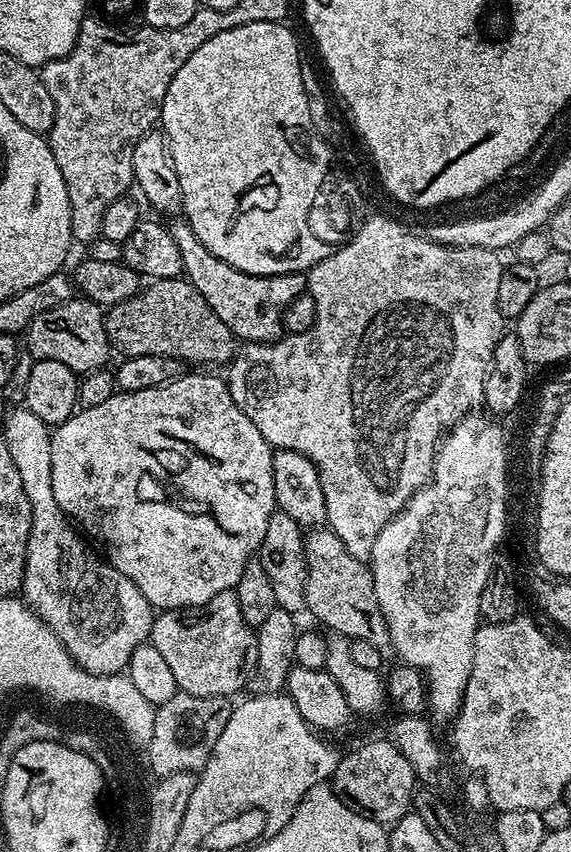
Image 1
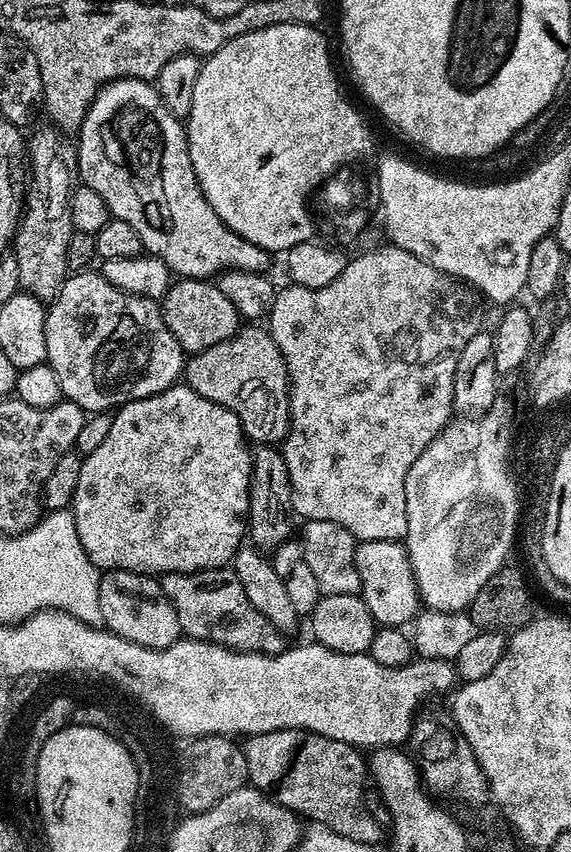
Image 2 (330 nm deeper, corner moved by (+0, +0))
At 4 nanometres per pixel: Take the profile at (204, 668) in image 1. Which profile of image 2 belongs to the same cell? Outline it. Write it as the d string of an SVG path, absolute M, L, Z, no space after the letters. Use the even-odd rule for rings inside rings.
M231 567L206 568L202 572L166 572L159 577L166 598L178 614L181 633L190 640L205 640L236 652L258 652L279 656L285 651L285 633L279 632L265 616L254 610L238 574Z

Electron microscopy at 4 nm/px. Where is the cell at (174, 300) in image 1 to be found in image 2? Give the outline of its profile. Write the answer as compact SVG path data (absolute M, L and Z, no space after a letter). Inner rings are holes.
M244 326L226 342L191 353L184 366L183 383L202 398L220 404L238 418L245 437L260 446L276 446L288 434L288 371L286 362L264 326Z

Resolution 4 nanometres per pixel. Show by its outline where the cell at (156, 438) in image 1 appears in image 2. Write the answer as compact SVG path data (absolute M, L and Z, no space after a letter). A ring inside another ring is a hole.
M173 386L150 398L132 400L129 404L120 405L114 415L110 432L103 439L102 444L92 453L83 457L78 474L78 486L74 490L70 511L76 523L78 538L86 550L86 554L101 570L121 568L131 572L163 574L166 572L202 572L206 568L223 568L231 565L233 556L246 540L248 487L251 473L250 444L234 413L226 410L220 404L210 402L210 398L202 398L202 394L198 394L190 387Z

